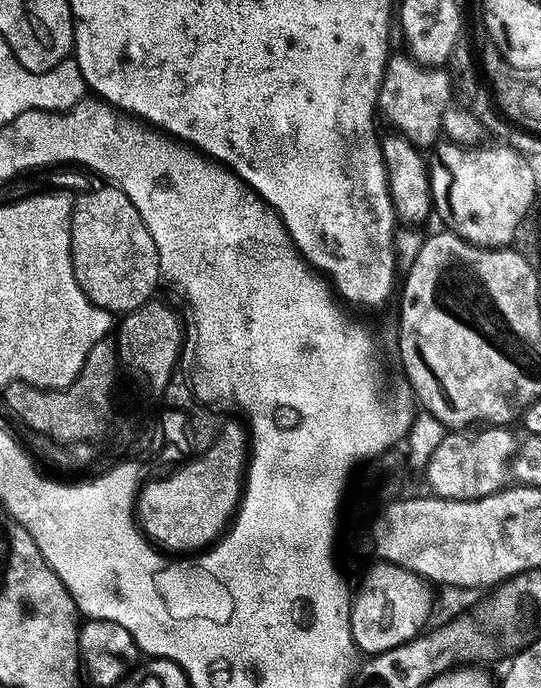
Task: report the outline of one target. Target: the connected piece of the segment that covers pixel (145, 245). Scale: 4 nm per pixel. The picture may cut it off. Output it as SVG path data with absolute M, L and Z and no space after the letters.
M102 184L100 188L90 188L86 192L79 193L73 199L71 212L71 262L76 282L87 295L89 301L96 305L98 302L108 306L114 306L116 296L122 294L122 300L128 298L128 288L132 288L132 276L136 268L134 262L128 260L140 260L140 298L148 292L152 282L160 282L160 259L154 238L150 237L149 228L142 222L142 216L138 214L134 204L127 198L125 192L116 185Z

